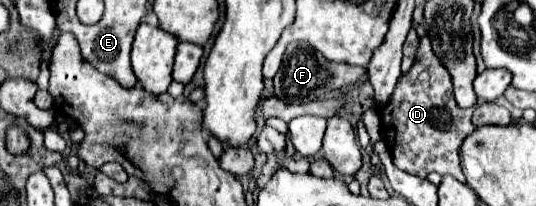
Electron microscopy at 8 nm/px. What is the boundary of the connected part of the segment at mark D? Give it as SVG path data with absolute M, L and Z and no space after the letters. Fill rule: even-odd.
M427 36L419 42L413 68L409 70L409 74L399 78L393 96L379 112L383 120L383 136L387 138L393 164L399 170L419 178L425 178L429 172L437 172L441 176L451 174L459 182L465 182L457 150L463 138L475 128L471 122L471 110L457 106L453 98L451 76L447 74L439 58L435 58Z

